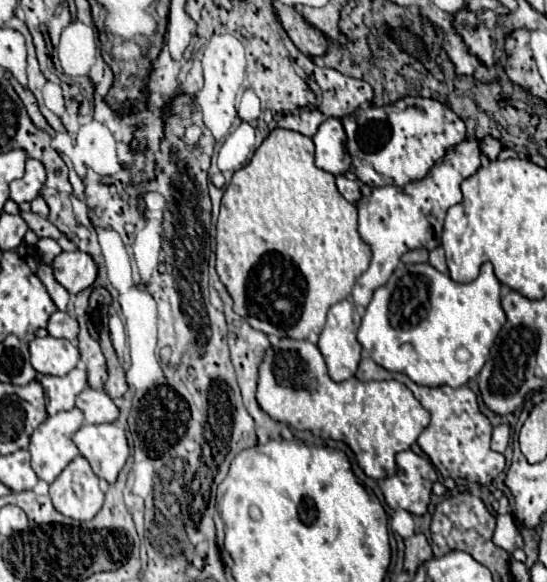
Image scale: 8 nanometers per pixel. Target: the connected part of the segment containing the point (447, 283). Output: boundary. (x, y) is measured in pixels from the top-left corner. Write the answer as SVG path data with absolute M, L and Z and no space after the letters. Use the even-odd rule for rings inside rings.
M431 263L399 265L387 285L375 291L357 331L357 341L377 365L387 371L405 371L417 385L461 387L479 375L505 323L499 291L501 283L491 263L483 263L479 277L467 285L453 283ZM459 349L462 354L457 359Z

